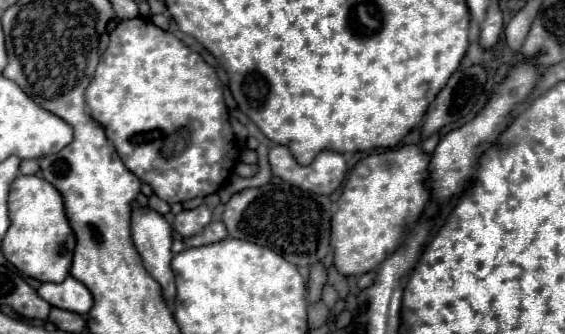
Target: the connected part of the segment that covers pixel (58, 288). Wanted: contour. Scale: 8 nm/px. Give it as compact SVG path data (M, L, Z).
M71 275L63 281L63 283L43 283L37 293L53 307L59 309L67 309L79 315L85 315L91 307L93 307L93 297L89 293L89 289L73 279Z

